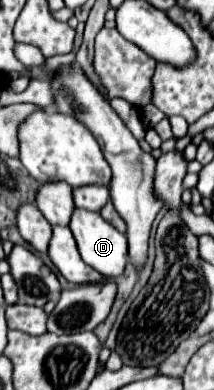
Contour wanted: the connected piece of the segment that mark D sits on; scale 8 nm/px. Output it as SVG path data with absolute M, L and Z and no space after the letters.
M74 210L70 230L76 238L80 256L88 266L92 266L106 278L116 278L118 274L122 274L122 270L126 268L126 258L128 258L128 244L126 244L126 236L122 232L118 232L114 226L110 226L100 214L88 212L88 210Z

